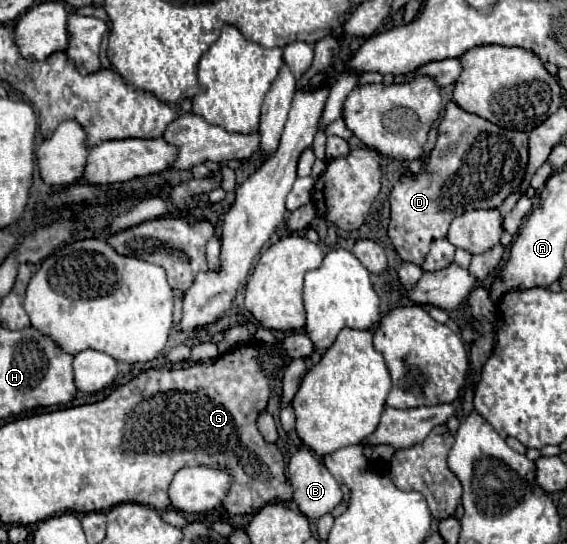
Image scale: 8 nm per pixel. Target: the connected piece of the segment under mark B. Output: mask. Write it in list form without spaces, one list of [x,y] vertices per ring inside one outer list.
[[[300,448],[290,458],[288,472],[294,488],[292,500],[308,518],[318,520],[342,502],[340,484],[308,448]]]

